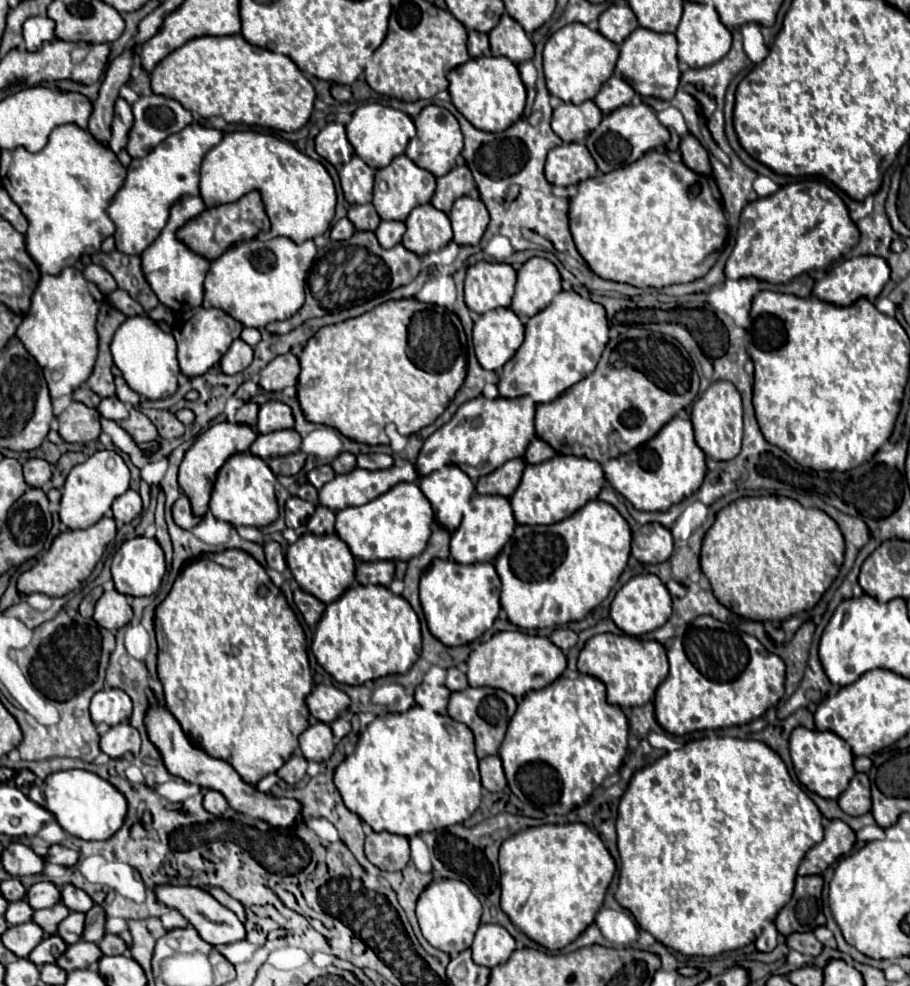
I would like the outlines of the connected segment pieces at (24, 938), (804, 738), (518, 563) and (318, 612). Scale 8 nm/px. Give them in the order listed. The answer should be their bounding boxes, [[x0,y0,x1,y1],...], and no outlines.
[[1,921,43,957],[791,727,855,799],[495,501,631,629],[293,589,325,629]]

